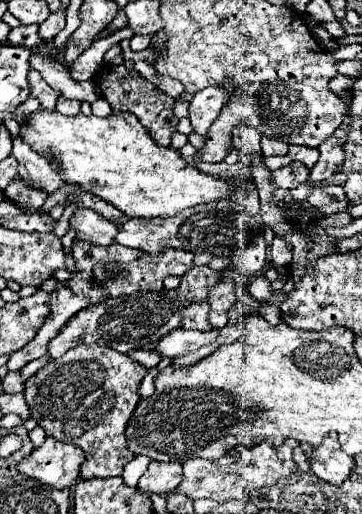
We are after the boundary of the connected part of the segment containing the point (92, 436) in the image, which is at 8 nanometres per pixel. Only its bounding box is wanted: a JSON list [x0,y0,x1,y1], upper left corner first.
[24,343,148,479]

